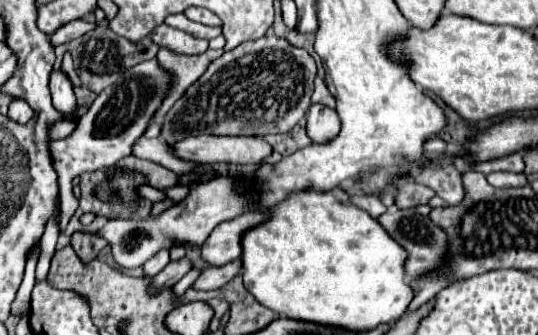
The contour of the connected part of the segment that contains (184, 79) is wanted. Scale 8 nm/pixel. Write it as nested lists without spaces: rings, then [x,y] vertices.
[[[165,46],[159,48],[157,52],[157,58],[161,62],[163,68],[171,70],[175,82],[167,94],[167,98],[163,100],[161,108],[157,110],[155,116],[165,116],[167,110],[173,106],[173,102],[207,70],[207,66],[219,58],[225,50],[207,50],[203,54],[195,54],[195,56],[185,56],[185,54],[175,54],[173,50],[167,50]]]

